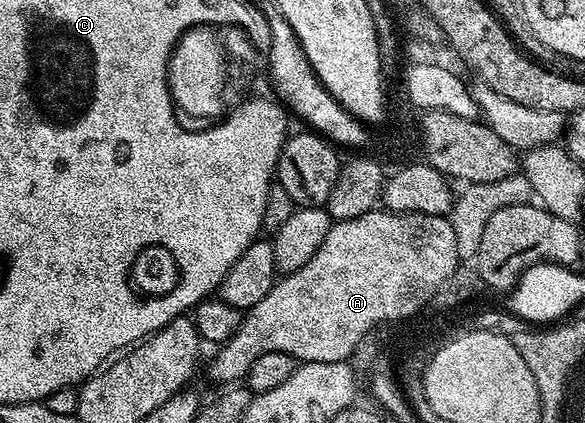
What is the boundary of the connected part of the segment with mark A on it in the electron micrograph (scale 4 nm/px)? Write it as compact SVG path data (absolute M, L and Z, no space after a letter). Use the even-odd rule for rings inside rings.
M373 210L358 218L337 220L326 234L326 242L318 246L306 266L281 275L270 294L241 315L236 333L215 349L216 357L208 364L208 376L214 383L224 384L220 386L235 385L247 377L250 362L254 362L258 354L270 354L274 350L282 350L282 354L290 354L297 362L306 364L347 361L355 350L356 336L360 336L372 320L412 312L424 296L431 294L432 288L442 286L461 264L451 219L417 212Z

